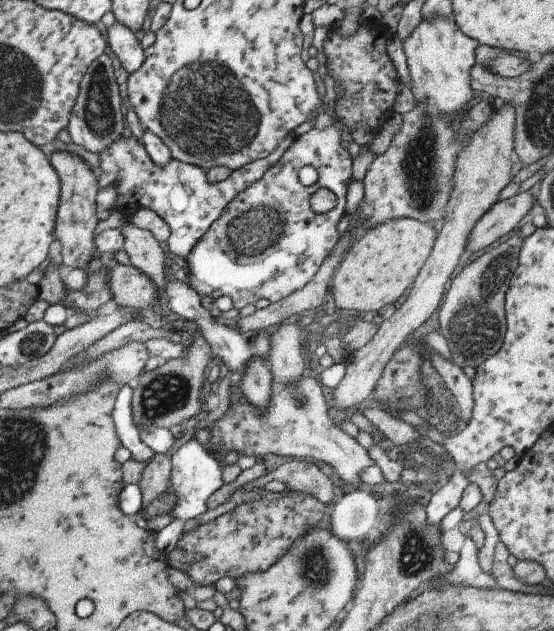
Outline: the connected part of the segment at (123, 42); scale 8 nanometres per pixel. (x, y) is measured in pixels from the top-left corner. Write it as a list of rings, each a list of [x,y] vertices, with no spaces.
[[[115,21],[107,29],[106,41],[109,48],[112,48],[112,51],[120,59],[123,68],[130,74],[143,64],[144,49],[128,26]]]

